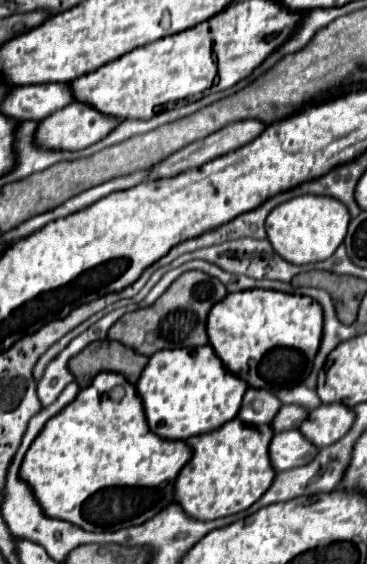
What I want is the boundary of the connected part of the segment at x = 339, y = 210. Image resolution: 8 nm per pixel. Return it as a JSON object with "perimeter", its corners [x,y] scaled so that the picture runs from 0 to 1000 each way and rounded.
{"perimeter":[[[809,348],[738,372],[728,383],[728,422],[749,447],[793,468],[875,465],[902,457],[935,433],[951,390],[946,369],[924,355],[902,355],[902,348]]]}

